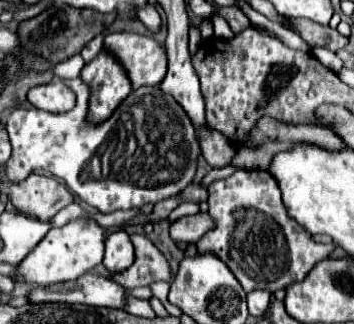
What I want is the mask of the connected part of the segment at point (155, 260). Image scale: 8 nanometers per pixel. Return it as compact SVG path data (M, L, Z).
M131 234L131 242L135 246L133 266L123 270L123 274L113 274L109 278L125 286L125 290L147 286L157 280L169 280L169 264L165 256L153 246L153 242L143 234Z

